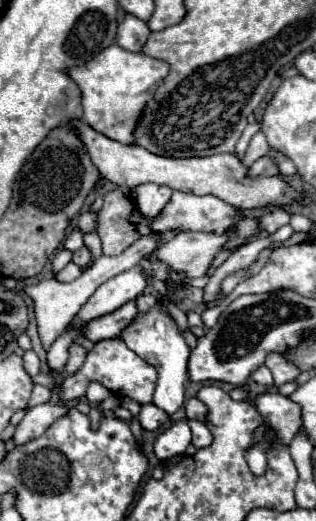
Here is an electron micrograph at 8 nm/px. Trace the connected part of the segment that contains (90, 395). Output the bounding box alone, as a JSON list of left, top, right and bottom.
[87,383,113,403]

